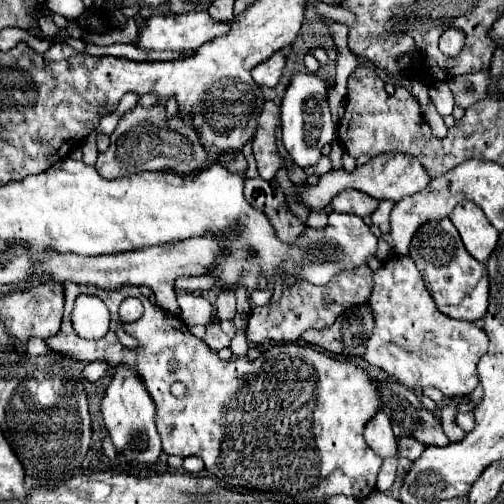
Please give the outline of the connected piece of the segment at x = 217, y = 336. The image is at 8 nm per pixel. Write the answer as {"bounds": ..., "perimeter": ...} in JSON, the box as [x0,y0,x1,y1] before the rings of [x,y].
{"bounds":[202,322,230,352],"perimeter":[[[210,322],[210,324],[206,326],[206,336],[204,336],[202,340],[204,340],[204,344],[210,346],[210,350],[214,350],[214,352],[230,346],[230,338],[220,330],[220,324],[218,324],[218,322]]]}

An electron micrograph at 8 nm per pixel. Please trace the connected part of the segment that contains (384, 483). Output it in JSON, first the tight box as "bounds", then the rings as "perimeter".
{"bounds":[376,458,398,492],"perimeter":[[[396,458],[384,460],[384,466],[382,466],[380,474],[378,474],[378,484],[376,484],[376,488],[378,488],[380,492],[386,492],[386,490],[394,484],[396,468],[398,468],[398,466],[396,466]]]}

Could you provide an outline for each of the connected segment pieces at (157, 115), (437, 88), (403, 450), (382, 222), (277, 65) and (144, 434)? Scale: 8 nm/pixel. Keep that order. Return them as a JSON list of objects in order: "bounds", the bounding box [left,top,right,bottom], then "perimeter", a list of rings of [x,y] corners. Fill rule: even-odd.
[{"bounds":[96,106,206,180],"perimeter":[[[136,106],[134,110],[126,112],[110,140],[110,148],[98,154],[96,162],[98,174],[106,180],[132,176],[138,172],[156,172],[164,168],[176,168],[180,174],[192,174],[206,160],[206,148],[200,144],[198,134],[194,134],[190,122],[182,122],[178,116],[168,120],[164,106],[152,106],[148,110]]]},{"bounds":[430,82,452,116],"perimeter":[[[436,82],[430,86],[430,100],[434,102],[436,110],[440,116],[448,116],[452,114],[452,92],[448,88],[448,82]]]},{"bounds":[396,438,424,462],"perimeter":[[[400,438],[398,440],[398,454],[396,454],[396,458],[398,456],[404,456],[404,458],[408,458],[410,462],[414,462],[414,460],[418,460],[418,456],[424,452],[424,444],[420,444],[418,440],[414,440],[414,438]]]},{"bounds":[370,200,394,234],"perimeter":[[[382,200],[380,206],[378,206],[378,210],[374,212],[374,216],[370,216],[370,222],[374,226],[378,226],[382,234],[388,234],[390,232],[390,210],[392,208],[394,208],[394,202]]]},{"bounds":[252,52,286,88],"perimeter":[[[274,52],[274,56],[270,56],[270,60],[258,64],[252,70],[252,78],[254,82],[258,82],[260,86],[270,86],[274,88],[282,76],[282,68],[286,64],[286,58],[282,52]]]},{"bounds":[102,368,162,464],"perimeter":[[[130,368],[116,370],[102,400],[102,414],[104,414],[108,434],[114,446],[118,448],[118,452],[122,452],[130,460],[144,462],[144,464],[154,464],[158,460],[162,448],[160,448],[160,436],[156,432],[156,424],[154,424],[156,408],[150,394],[146,392],[144,382]]]}]

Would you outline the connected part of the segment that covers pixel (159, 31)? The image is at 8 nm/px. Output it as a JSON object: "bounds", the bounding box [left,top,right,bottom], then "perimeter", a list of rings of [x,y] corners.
{"bounds":[134,12,230,52],"perimeter":[[[208,12],[194,14],[168,14],[168,16],[150,16],[144,20],[142,32],[138,32],[138,40],[134,46],[150,52],[150,50],[198,50],[204,42],[214,40],[230,30],[230,22],[214,22]]]}

